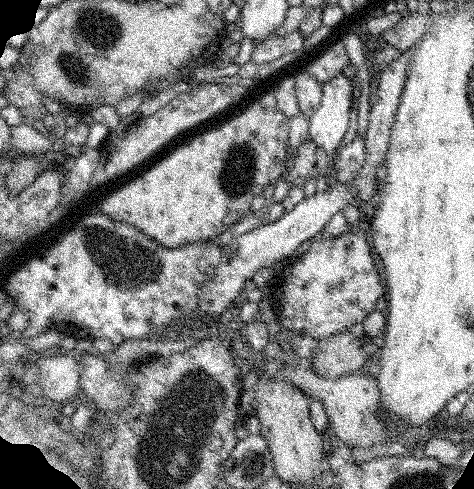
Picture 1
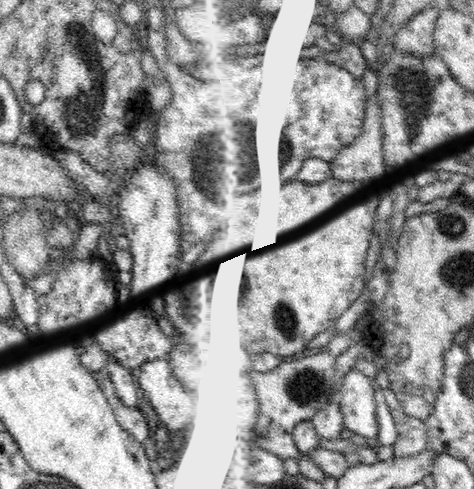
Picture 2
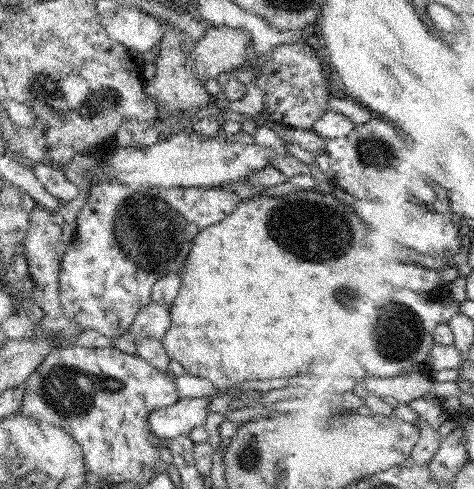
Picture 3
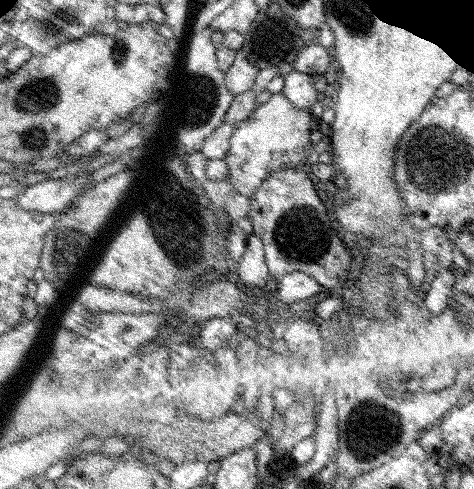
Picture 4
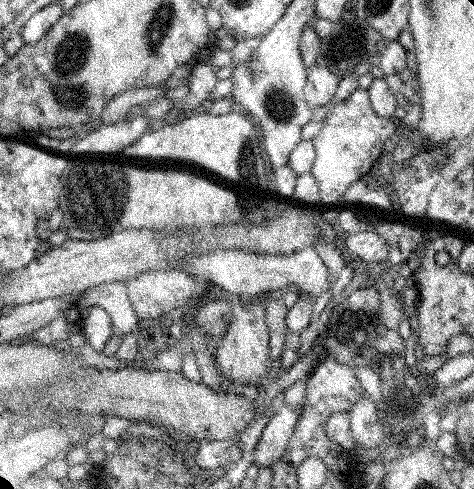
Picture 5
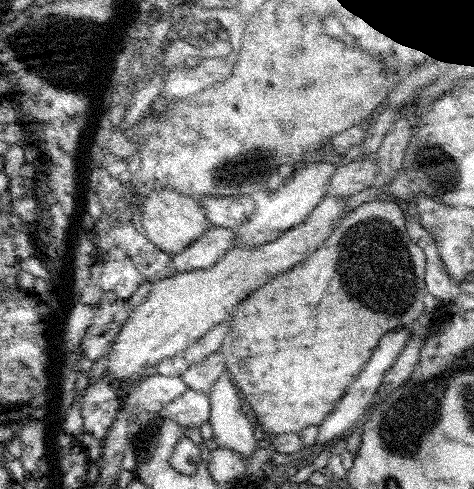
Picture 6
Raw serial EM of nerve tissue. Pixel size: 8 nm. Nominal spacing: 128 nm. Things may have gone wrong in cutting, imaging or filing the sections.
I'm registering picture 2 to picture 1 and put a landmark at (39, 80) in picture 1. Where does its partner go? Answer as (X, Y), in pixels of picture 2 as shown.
(467, 189)

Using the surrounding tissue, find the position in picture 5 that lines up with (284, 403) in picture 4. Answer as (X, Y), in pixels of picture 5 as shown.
(319, 380)

